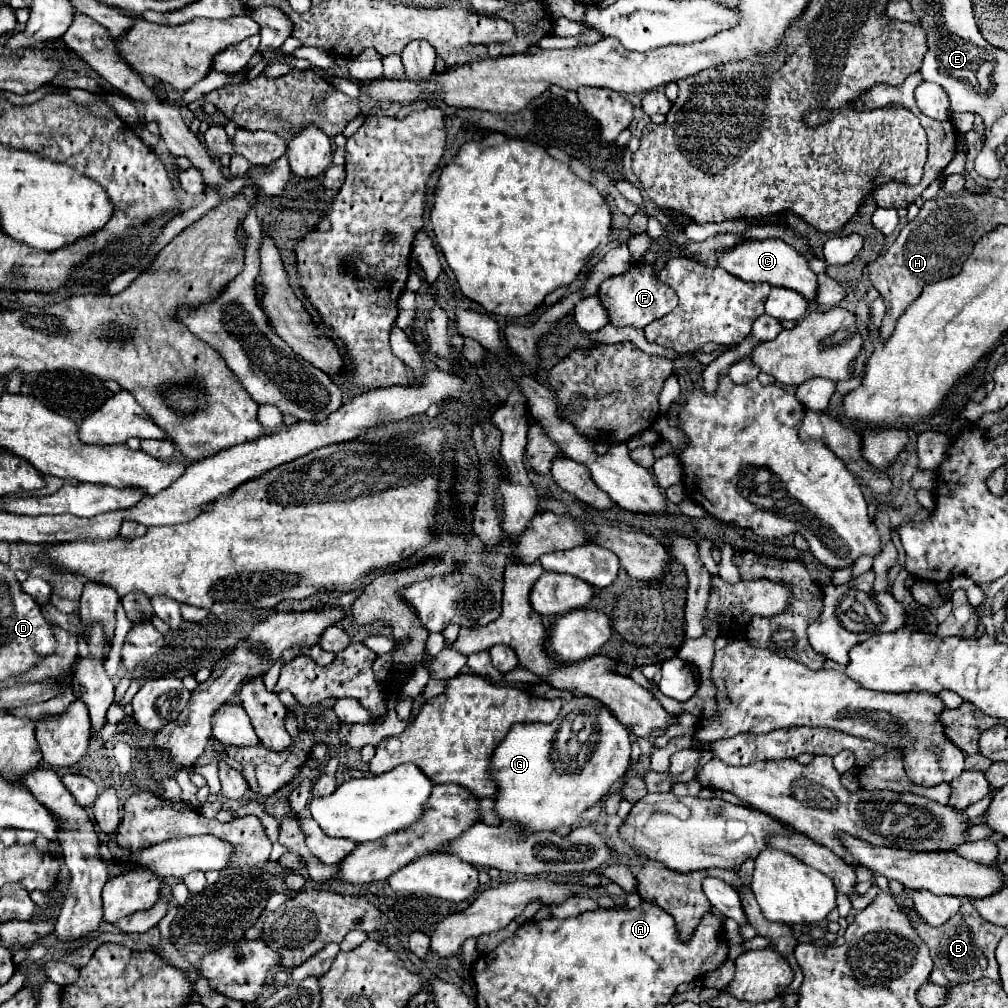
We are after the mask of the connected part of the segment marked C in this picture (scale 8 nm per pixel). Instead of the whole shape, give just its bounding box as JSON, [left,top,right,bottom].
[718,239,818,301]

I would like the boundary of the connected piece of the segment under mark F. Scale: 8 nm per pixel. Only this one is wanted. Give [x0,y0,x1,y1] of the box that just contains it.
[598,263,678,327]

